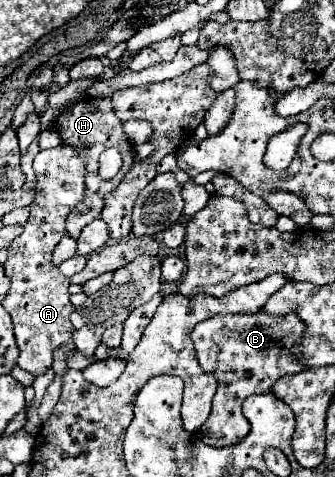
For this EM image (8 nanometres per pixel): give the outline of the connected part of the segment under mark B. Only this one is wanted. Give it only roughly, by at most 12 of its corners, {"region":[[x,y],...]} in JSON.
{"region":[[214,315],[194,329],[218,379],[198,439],[232,447],[248,435],[242,403],[304,369],[306,325]]}

